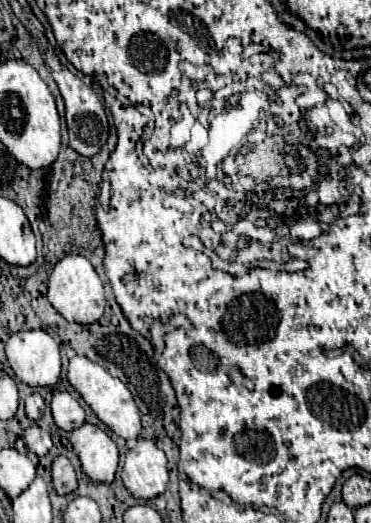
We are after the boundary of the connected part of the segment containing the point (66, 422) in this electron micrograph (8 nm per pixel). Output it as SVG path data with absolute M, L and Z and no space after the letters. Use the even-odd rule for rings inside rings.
M55 392L51 400L53 420L61 430L75 430L85 422L85 410L69 392Z

